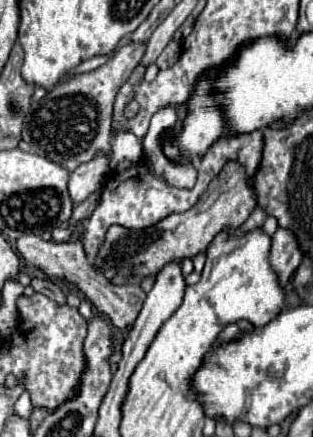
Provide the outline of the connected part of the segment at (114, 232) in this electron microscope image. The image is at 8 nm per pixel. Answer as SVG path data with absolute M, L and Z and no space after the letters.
M229 162L221 170L221 174L215 180L211 180L205 196L191 210L181 214L169 214L157 224L143 230L111 226L105 234L105 242L101 244L97 256L93 258L93 266L97 270L129 268L131 276L137 276L141 280L157 278L159 270L169 262L173 260L181 262L185 258L203 254L219 232L227 230L231 234L233 230L237 230L249 218L253 208L255 208L255 192L251 188L251 180L247 180L247 174L241 164Z

